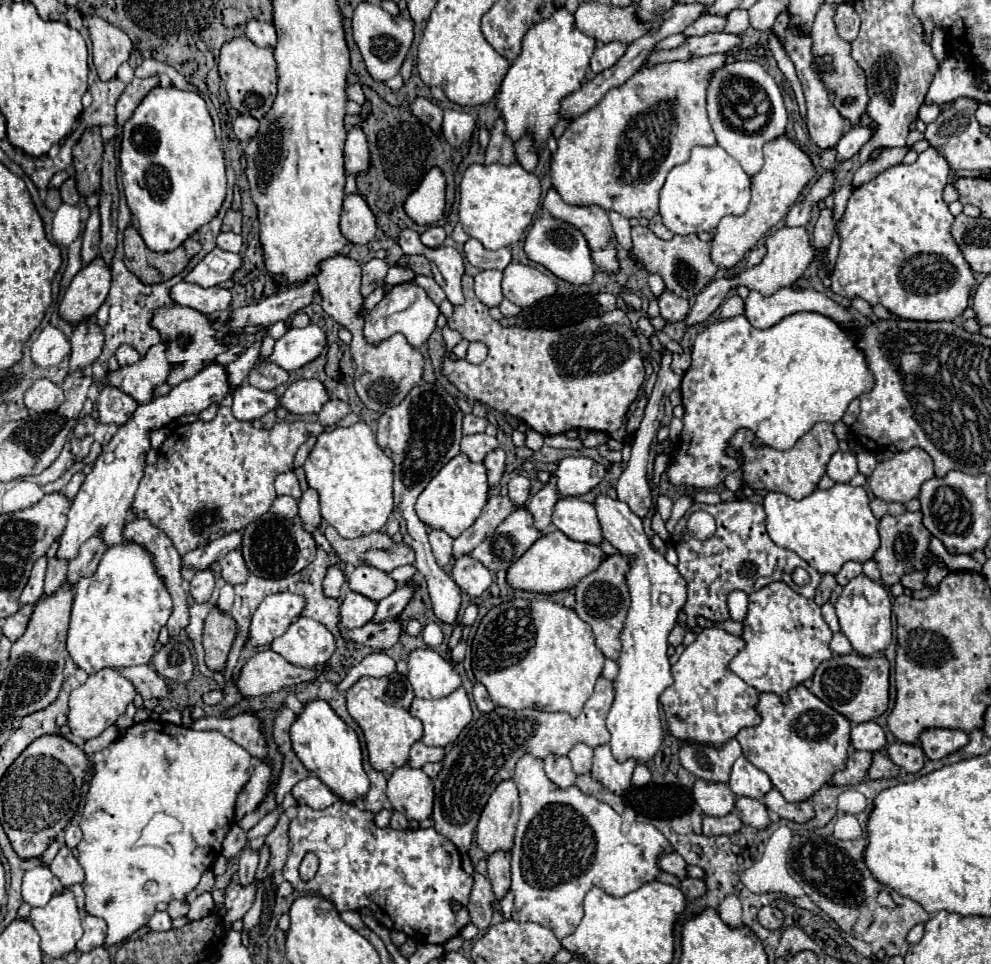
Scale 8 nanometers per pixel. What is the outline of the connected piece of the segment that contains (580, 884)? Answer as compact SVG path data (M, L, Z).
M524 754L516 762L514 784L520 792L520 820L516 826L514 846L510 850L512 862L512 892L514 910L512 920L536 922L552 930L560 940L570 936L580 924L584 910L582 900L592 886L606 890L612 896L626 896L646 882L652 882L660 868L656 864L658 854L670 852L670 842L652 824L626 824L608 804L584 794L580 788L558 788L544 772L544 760L532 754Z

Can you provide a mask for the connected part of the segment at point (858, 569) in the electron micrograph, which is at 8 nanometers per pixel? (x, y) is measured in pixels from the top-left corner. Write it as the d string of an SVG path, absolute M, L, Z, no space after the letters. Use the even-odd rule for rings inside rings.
M846 562L842 568L840 568L840 572L836 574L836 580L838 580L838 584L840 586L846 586L852 578L856 578L858 574L862 574L862 562Z

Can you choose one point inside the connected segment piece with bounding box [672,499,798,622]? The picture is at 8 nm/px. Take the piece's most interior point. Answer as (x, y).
(740, 556)

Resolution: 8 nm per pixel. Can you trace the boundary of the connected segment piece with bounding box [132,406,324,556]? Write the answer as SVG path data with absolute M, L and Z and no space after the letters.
M220 406L212 422L198 420L194 424L178 426L172 432L174 434L170 434L158 450L158 462L144 468L144 478L140 480L132 508L140 518L148 518L154 526L158 526L174 542L180 556L184 556L186 552L200 548L232 530L242 530L268 512L276 498L276 476L294 470L294 454L298 452L300 444L304 444L309 435L318 436L324 432L324 427L319 422L278 422L270 430L258 430L250 422L236 420L230 408Z

